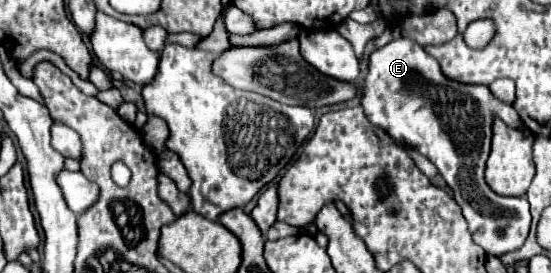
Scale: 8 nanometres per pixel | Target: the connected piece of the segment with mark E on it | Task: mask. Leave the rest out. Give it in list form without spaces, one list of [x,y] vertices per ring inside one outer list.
[[[400,38],[370,54],[362,108],[374,126],[384,128],[392,138],[406,142],[438,168],[468,220],[474,242],[482,246],[486,254],[498,256],[518,250],[530,230],[528,200],[524,196],[504,198],[492,192],[484,182],[492,120],[498,116],[510,128],[518,128],[522,122],[514,106],[494,98],[488,86],[464,86],[462,82],[444,78],[438,62],[424,52],[418,42]]]

